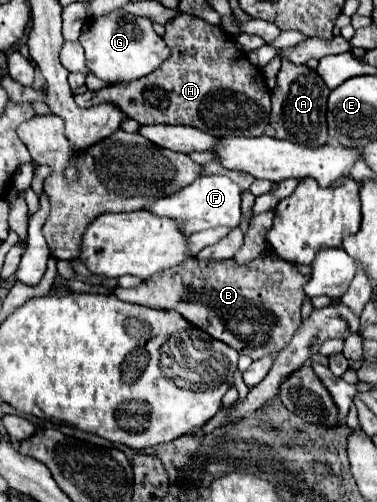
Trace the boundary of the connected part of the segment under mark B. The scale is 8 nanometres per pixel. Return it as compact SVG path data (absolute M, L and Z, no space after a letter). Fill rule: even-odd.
M268 245L266 249L252 261L252 263L236 263L234 259L224 261L200 261L190 259L176 271L176 275L154 275L152 279L140 283L134 289L122 289L116 287L114 295L122 301L144 305L144 307L156 307L156 309L174 309L180 315L184 315L192 325L200 327L208 335L212 335L218 341L224 341L232 349L236 349L240 355L248 355L250 359L260 359L270 353L278 353L284 349L294 331L300 327L300 307L302 299L306 297L302 287L308 281L292 263L280 259Z

